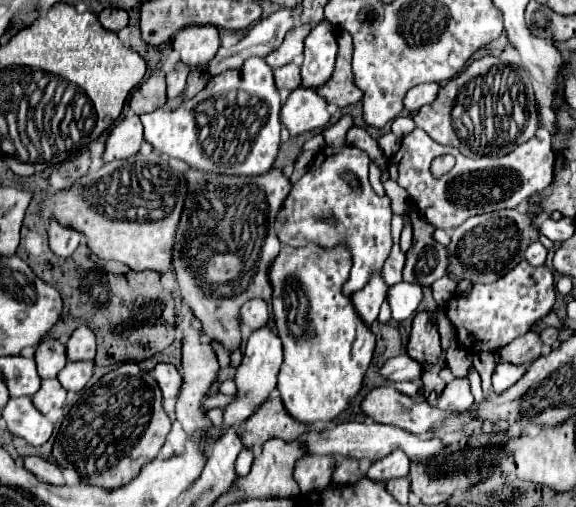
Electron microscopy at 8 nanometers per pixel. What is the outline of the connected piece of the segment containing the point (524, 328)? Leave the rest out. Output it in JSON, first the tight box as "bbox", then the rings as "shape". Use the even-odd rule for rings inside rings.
{"bbox":[447,258,555,352],"shape":[[[525,258],[515,266],[515,270],[507,272],[493,284],[475,284],[469,294],[455,294],[451,302],[447,302],[447,318],[455,326],[457,342],[473,352],[497,352],[507,346],[517,336],[523,336],[531,330],[531,326],[547,316],[555,304],[553,290],[553,270],[547,266],[531,266]]]}

